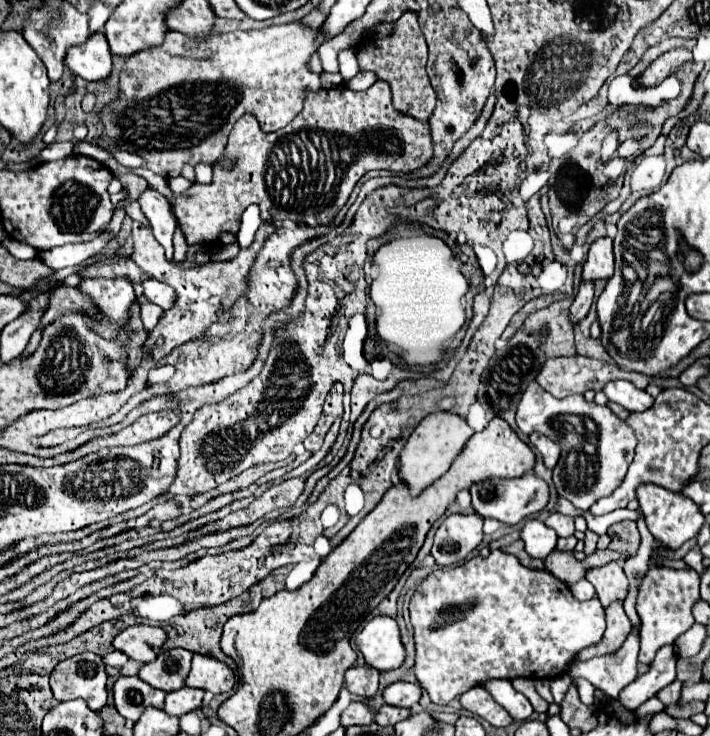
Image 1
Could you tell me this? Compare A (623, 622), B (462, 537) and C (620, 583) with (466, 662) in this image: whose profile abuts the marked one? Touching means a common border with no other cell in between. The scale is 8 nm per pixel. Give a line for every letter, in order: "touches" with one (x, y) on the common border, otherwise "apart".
A: touches (601, 638)
B: touches (458, 563)
C: touches (599, 601)

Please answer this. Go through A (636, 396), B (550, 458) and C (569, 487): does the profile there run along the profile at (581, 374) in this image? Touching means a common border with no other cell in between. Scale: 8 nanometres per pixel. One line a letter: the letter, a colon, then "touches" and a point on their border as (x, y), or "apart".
A: touches (625, 379)
B: apart
C: touches (552, 394)

